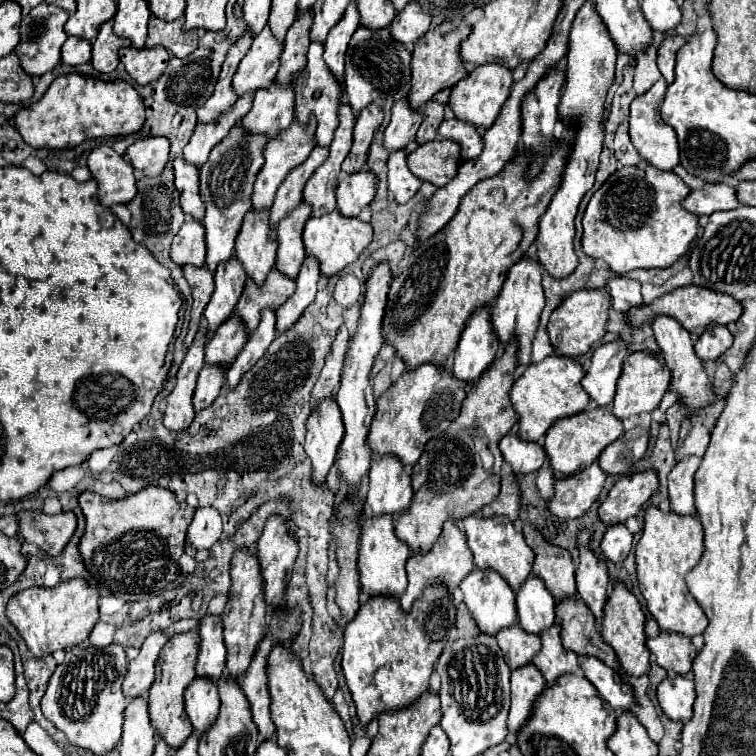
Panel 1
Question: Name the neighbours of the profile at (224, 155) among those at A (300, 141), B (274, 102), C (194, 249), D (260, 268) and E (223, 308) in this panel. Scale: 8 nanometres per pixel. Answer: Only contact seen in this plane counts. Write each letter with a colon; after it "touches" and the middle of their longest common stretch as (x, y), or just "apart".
A: touches (256, 175)
B: touches (257, 137)
C: touches (204, 242)
D: touches (240, 231)
E: touches (222, 263)

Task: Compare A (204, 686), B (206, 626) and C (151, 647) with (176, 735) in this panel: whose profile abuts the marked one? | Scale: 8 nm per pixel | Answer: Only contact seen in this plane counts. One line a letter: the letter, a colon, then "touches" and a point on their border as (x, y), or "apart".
A: touches (184, 705)
B: touches (199, 650)
C: touches (162, 649)

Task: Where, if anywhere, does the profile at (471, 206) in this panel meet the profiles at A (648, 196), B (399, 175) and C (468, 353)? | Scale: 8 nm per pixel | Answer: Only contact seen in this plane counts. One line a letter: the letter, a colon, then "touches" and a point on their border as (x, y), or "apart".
A: apart
B: apart
C: touches (465, 326)

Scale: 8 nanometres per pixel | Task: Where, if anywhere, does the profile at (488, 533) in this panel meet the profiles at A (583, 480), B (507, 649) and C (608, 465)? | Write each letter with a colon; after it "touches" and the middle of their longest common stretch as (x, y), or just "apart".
A: apart
B: apart
C: apart

